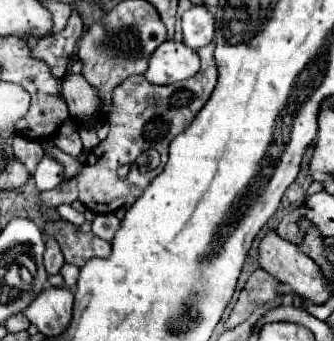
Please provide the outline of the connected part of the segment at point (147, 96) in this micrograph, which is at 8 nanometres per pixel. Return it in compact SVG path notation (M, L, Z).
M215 43L201 47L201 69L191 79L171 83L171 85L155 85L149 83L143 75L133 75L113 91L113 105L109 113L109 135L105 141L101 141L87 157L87 163L71 181L65 181L57 185L51 191L39 193L39 203L45 207L57 209L63 203L81 201L87 209L93 213L113 213L121 207L131 205L147 187L147 183L157 175L157 171L151 173L139 173L135 167L131 169L129 177L121 179L117 175L117 169L125 163L135 161L143 151L157 149L161 153L161 167L167 159L167 149L173 137L177 137L181 131L189 127L189 123L195 119L195 115L201 111L201 107L211 97L215 83L217 83L217 67L213 61L213 49Z

